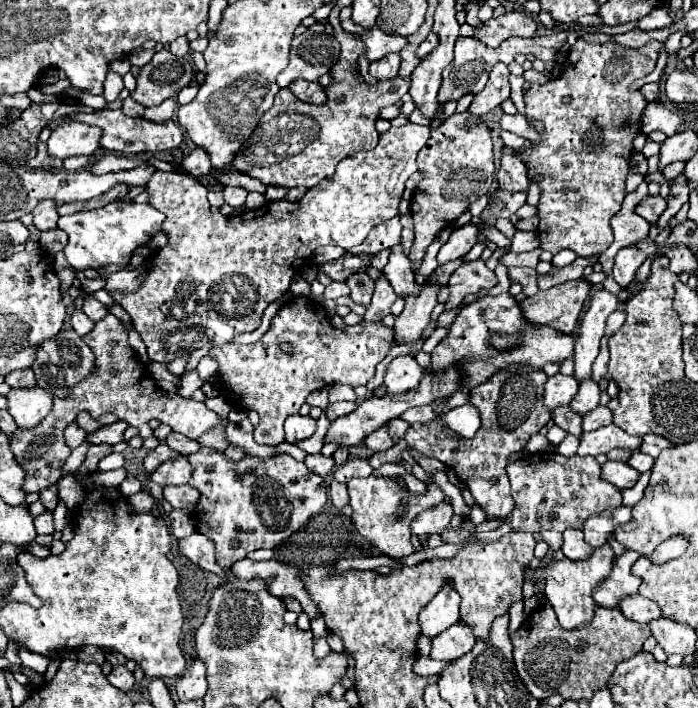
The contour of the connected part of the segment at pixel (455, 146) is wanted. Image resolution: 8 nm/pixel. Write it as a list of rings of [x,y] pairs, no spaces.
[[[455,113],[439,129],[431,131],[429,141],[417,155],[417,169],[423,175],[411,199],[411,215],[415,221],[415,243],[409,251],[409,259],[419,263],[425,257],[427,247],[437,233],[453,223],[461,213],[469,209],[473,201],[485,195],[493,181],[493,141],[487,123],[481,117]]]

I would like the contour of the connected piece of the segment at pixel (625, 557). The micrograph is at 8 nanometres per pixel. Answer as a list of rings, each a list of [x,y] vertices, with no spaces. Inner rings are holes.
[[[629,549],[623,555],[615,557],[613,569],[611,569],[609,577],[595,587],[593,599],[599,605],[603,605],[603,607],[617,607],[617,603],[625,595],[637,593],[637,589],[641,585],[641,579],[631,575],[631,565],[635,563],[635,559],[637,559],[637,553],[629,551]]]

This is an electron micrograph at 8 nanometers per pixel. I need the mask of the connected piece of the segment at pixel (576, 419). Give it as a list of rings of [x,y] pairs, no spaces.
[[[571,407],[567,409],[555,409],[555,413],[551,413],[551,419],[555,421],[555,425],[559,425],[561,429],[565,429],[567,433],[573,433],[577,437],[581,437],[581,417],[577,413],[571,411]]]

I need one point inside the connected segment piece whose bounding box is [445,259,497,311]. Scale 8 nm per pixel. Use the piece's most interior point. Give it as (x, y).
(471, 277)

